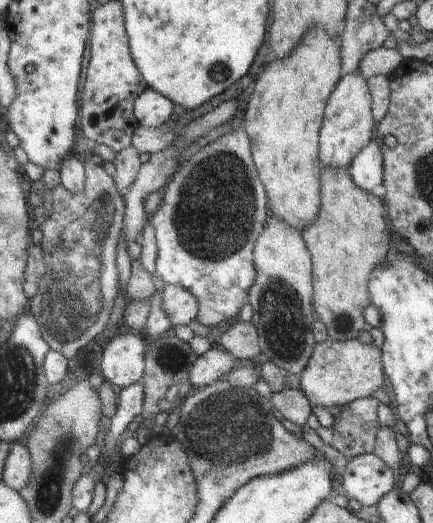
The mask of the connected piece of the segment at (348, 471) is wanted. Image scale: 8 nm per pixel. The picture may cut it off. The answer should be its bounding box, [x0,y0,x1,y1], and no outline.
[341,454,395,507]

